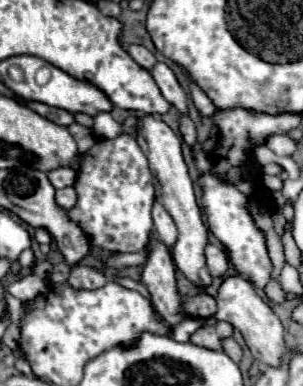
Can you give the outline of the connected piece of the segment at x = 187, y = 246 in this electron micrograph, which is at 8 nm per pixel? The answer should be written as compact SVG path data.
M142 116L136 122L136 142L150 160L150 172L152 172L152 182L156 188L156 200L166 208L166 212L172 216L176 228L178 228L178 242L172 248L172 258L178 266L178 270L192 280L194 284L208 286L212 276L206 270L206 260L204 260L204 248L208 244L208 228L204 226L202 212L196 204L194 196L194 186L188 176L186 162L182 158L182 140L172 132L172 128L156 120L154 116Z

